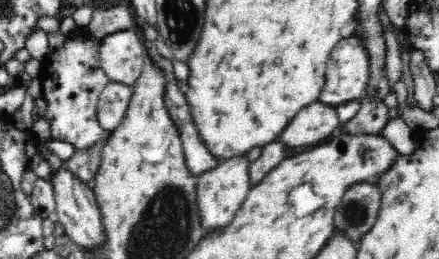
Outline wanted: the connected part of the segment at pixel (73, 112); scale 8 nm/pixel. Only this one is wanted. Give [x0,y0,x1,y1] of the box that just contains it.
[38,29,110,151]

